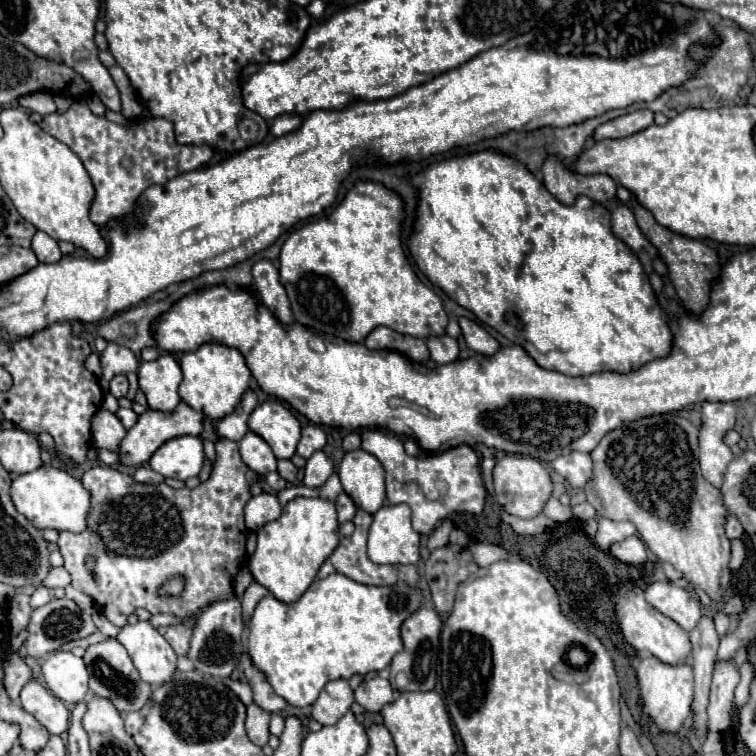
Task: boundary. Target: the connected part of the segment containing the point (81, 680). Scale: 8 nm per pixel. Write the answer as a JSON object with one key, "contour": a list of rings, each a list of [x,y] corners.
{"contour":[[[58,650],[42,662],[42,674],[50,692],[66,704],[78,704],[88,696],[88,670],[82,658]]]}

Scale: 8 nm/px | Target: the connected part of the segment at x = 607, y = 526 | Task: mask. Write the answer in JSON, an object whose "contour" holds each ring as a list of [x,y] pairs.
{"contour":[[[600,518],[594,542],[604,552],[608,552],[608,548],[612,544],[626,540],[628,536],[634,536],[634,534],[636,534],[636,526],[632,522],[614,522],[614,520],[608,520],[608,518]]]}

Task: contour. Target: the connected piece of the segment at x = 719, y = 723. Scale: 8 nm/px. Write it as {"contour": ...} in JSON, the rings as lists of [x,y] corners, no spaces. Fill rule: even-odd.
{"contour":[[[716,660],[710,686],[708,704],[708,730],[722,732],[732,726],[732,716],[736,712],[734,688],[740,682],[740,672],[734,660]]]}

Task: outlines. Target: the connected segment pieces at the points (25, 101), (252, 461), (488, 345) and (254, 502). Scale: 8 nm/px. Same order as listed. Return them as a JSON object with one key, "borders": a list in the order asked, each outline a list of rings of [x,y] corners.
{"borders":[[[[36,92],[36,94],[28,94],[28,96],[22,96],[18,100],[18,104],[26,110],[32,110],[40,116],[48,116],[52,112],[56,112],[56,104],[52,100],[52,96],[48,92]]],[[[248,432],[240,440],[240,454],[242,454],[244,464],[252,472],[256,472],[260,478],[276,470],[276,456],[272,454],[272,448],[254,432]]],[[[460,318],[460,328],[464,334],[464,340],[468,344],[468,348],[472,348],[478,354],[494,354],[500,344],[496,342],[496,338],[492,338],[480,324],[476,324],[474,320],[468,318]]],[[[262,492],[258,496],[252,496],[250,502],[244,508],[246,526],[252,532],[256,532],[264,524],[280,518],[280,514],[282,514],[282,506],[280,506],[278,498],[274,494],[268,494],[268,492]]]]}

